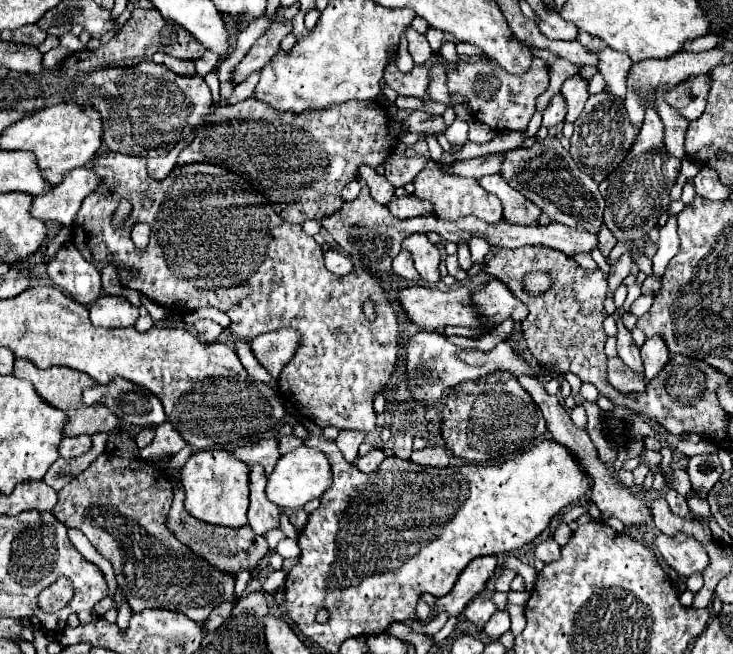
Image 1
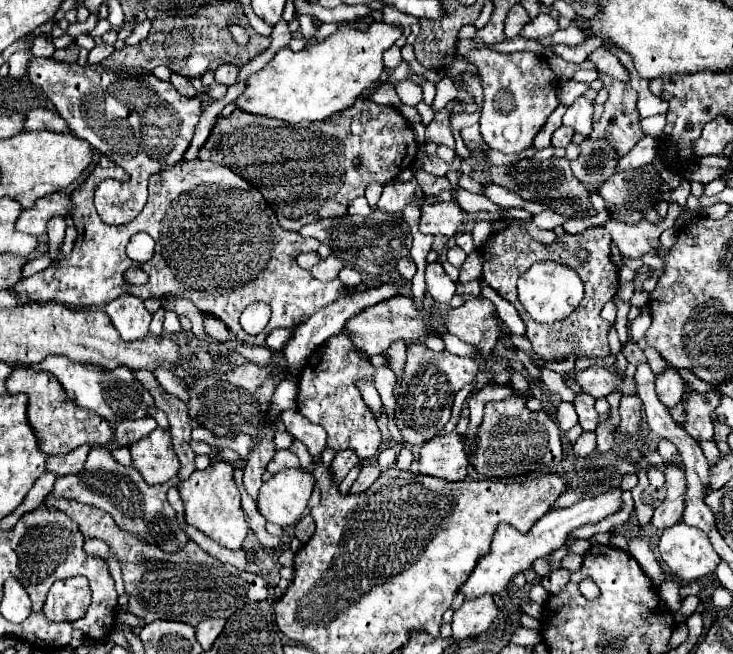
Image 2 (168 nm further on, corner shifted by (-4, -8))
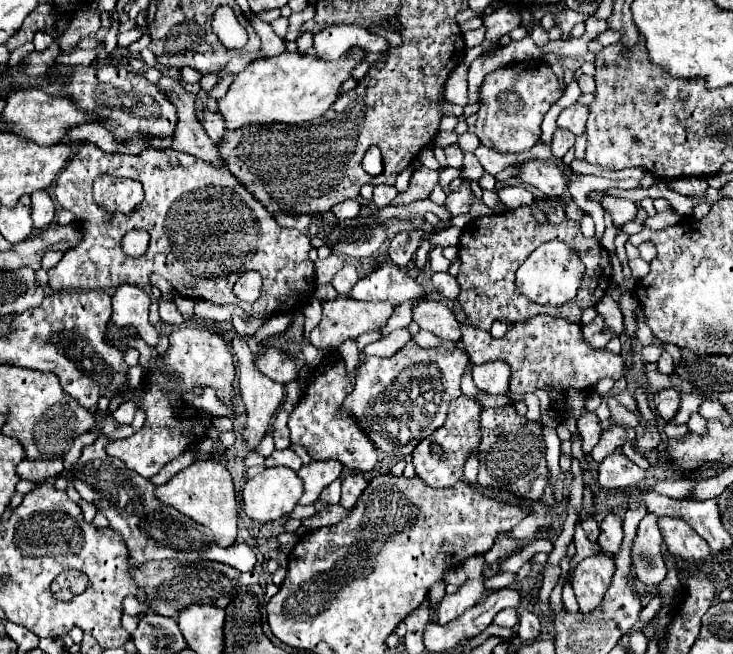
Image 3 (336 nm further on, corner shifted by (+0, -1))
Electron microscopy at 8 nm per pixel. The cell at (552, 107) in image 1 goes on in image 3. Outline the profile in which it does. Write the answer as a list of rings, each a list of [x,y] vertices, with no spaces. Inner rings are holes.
[[[556,129],[554,137],[552,137],[552,153],[556,157],[564,157],[566,151],[574,145],[574,135],[570,135],[568,129]]]

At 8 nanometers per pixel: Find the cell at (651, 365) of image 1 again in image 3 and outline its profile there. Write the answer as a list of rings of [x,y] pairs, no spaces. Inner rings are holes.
[[[662,389],[658,393],[654,393],[652,401],[656,403],[656,411],[658,415],[668,421],[676,415],[678,407],[680,407],[680,393],[676,389]]]

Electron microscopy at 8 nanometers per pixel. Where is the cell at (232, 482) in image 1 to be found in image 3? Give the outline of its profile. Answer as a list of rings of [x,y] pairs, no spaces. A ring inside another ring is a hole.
[[[208,459],[208,461],[196,461],[190,467],[176,473],[168,483],[160,485],[156,495],[162,499],[162,503],[172,505],[180,513],[188,515],[190,519],[206,525],[214,537],[216,543],[222,547],[230,547],[230,543],[236,541],[236,521],[238,521],[238,501],[236,491],[232,485],[232,477],[222,461]]]

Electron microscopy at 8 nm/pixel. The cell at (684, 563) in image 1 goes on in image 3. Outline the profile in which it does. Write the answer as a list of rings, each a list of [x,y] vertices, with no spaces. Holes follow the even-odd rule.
[[[660,517],[658,527],[662,531],[666,549],[672,557],[680,557],[684,561],[700,561],[710,557],[710,547],[706,539],[702,539],[688,523],[682,519]]]

